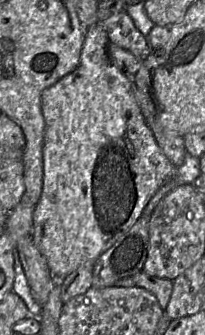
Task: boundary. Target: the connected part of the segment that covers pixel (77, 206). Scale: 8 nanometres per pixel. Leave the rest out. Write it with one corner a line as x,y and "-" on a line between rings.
98,22
85,31
84,44
78,67
62,77
41,95
41,109
45,120
43,142
43,188
41,198
35,206
33,216
34,243
45,257
54,279
64,279
84,264
95,264
99,256
108,250
142,216
145,206
158,189
176,174
176,168
165,156
155,137
147,126
134,98
126,77
113,63
108,52
109,39
103,22

